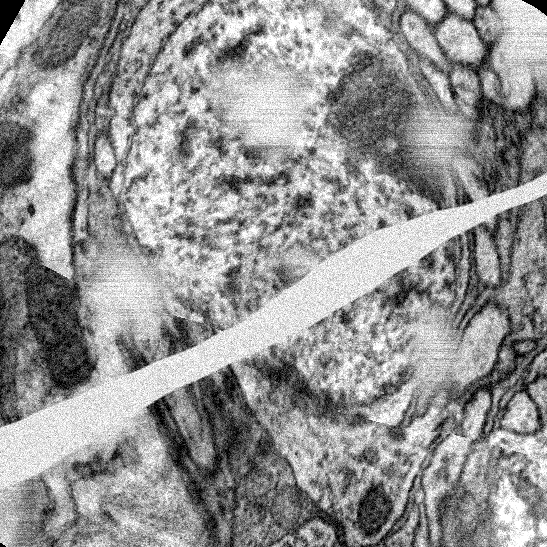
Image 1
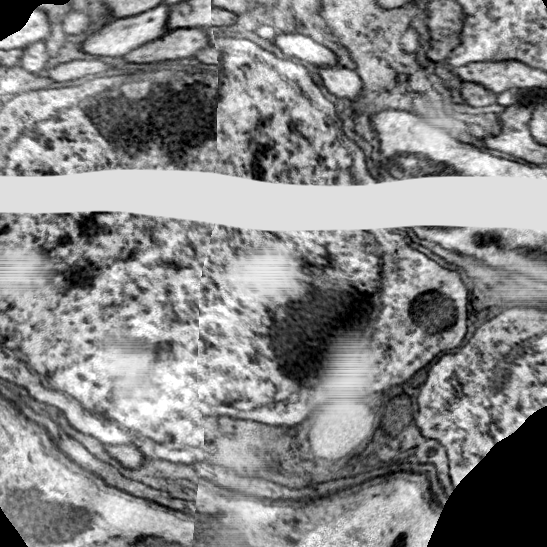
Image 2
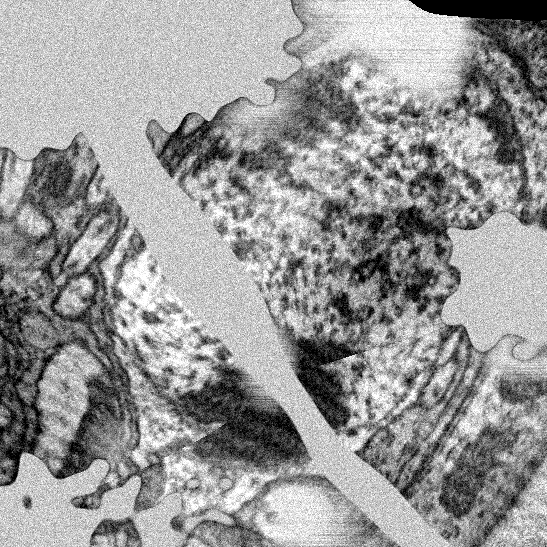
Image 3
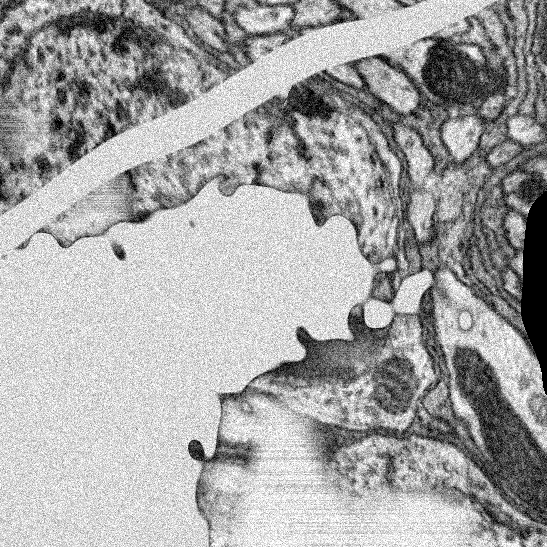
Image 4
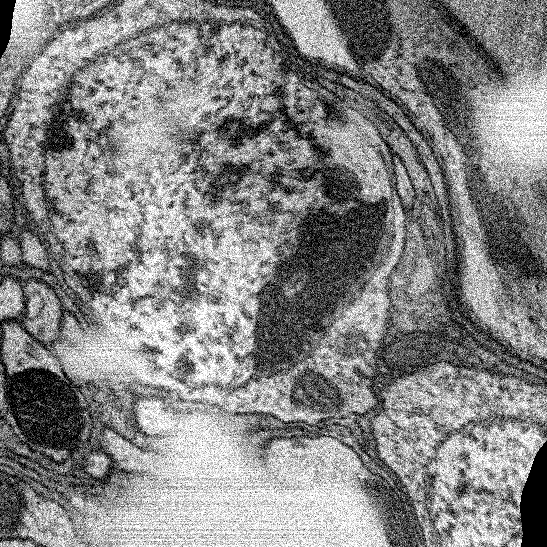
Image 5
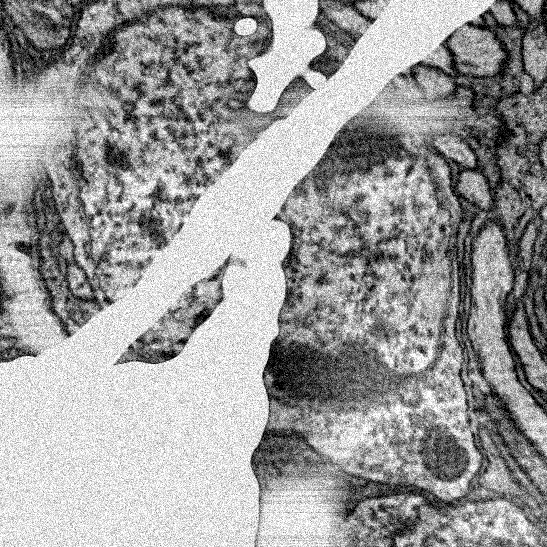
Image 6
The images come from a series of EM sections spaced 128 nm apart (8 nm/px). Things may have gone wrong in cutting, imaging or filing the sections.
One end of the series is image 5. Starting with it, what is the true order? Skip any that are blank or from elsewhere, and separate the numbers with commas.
5, 4, 3, 2, 6, 1

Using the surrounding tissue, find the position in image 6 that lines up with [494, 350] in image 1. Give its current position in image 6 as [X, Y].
[501, 237]

